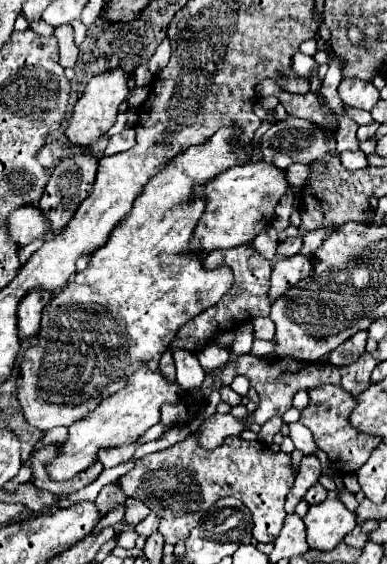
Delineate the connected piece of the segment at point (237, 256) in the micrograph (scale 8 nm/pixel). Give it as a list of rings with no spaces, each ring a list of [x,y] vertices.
[[[239,246],[233,250],[215,250],[211,254],[205,256],[203,260],[203,268],[205,270],[213,270],[217,266],[229,266],[233,272],[233,286],[229,288],[229,292],[221,298],[219,304],[203,310],[197,318],[193,318],[191,322],[187,322],[175,336],[175,340],[171,342],[169,350],[163,354],[161,362],[159,362],[159,372],[169,380],[175,382],[175,364],[173,364],[173,350],[189,350],[189,352],[199,352],[205,346],[209,346],[211,342],[215,342],[215,338],[219,338],[219,334],[229,332],[231,328],[237,328],[243,322],[249,322],[255,316],[269,316],[269,308],[271,308],[271,300],[269,300],[269,276],[271,276],[271,268],[253,268],[251,260],[259,258],[259,254],[251,248],[251,246]]]

